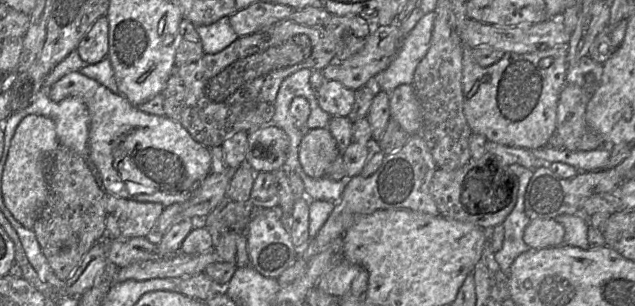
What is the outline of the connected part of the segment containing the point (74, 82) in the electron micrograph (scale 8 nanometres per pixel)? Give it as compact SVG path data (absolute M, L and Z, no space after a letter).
M80 71L68 73L51 85L48 96L54 102L67 97L78 97L85 103L90 116L90 157L100 173L106 193L132 201L160 203L166 208L185 201L211 173L210 149L195 141L181 124L165 115L142 112L120 93L113 93Z

